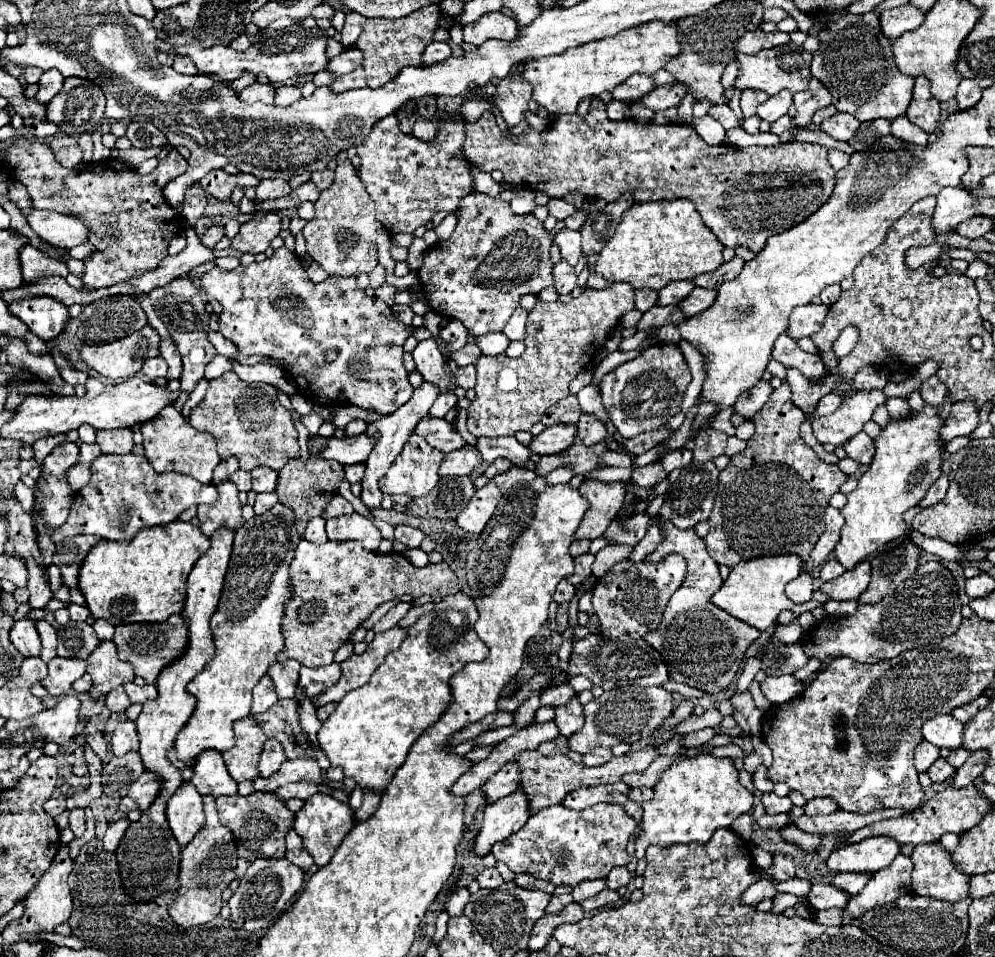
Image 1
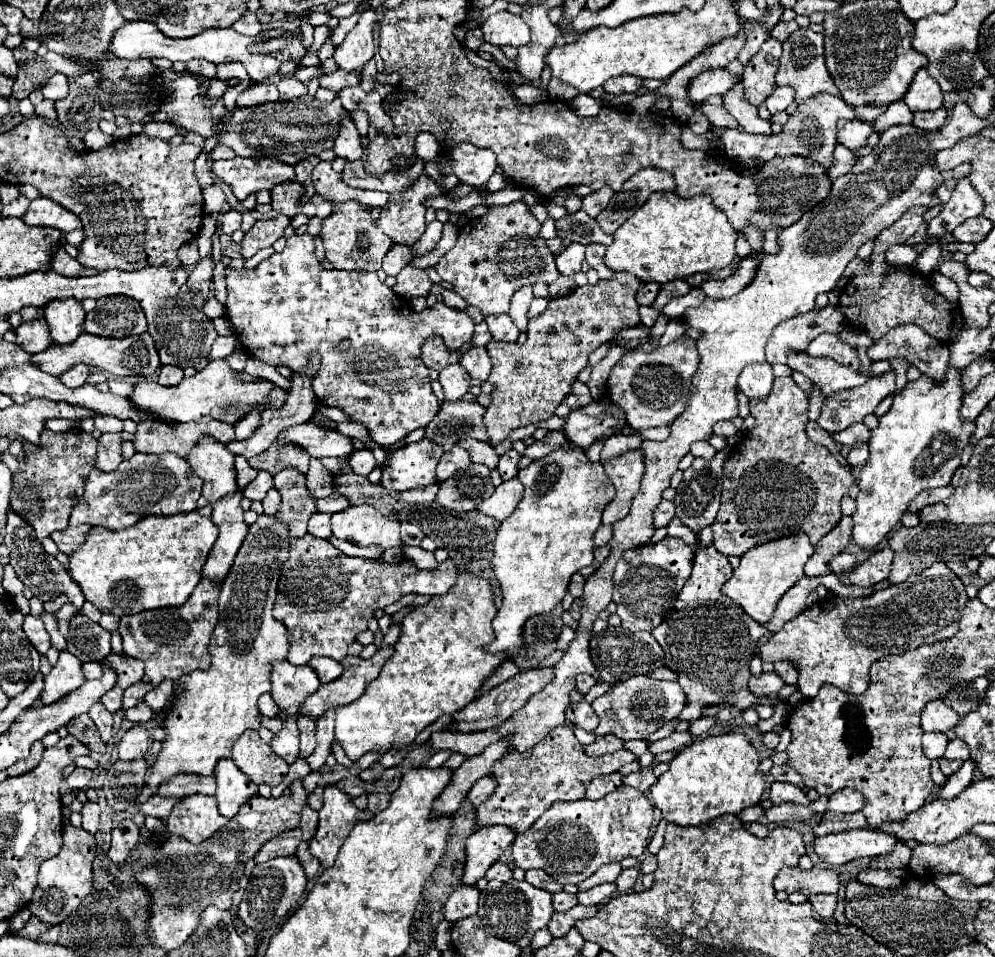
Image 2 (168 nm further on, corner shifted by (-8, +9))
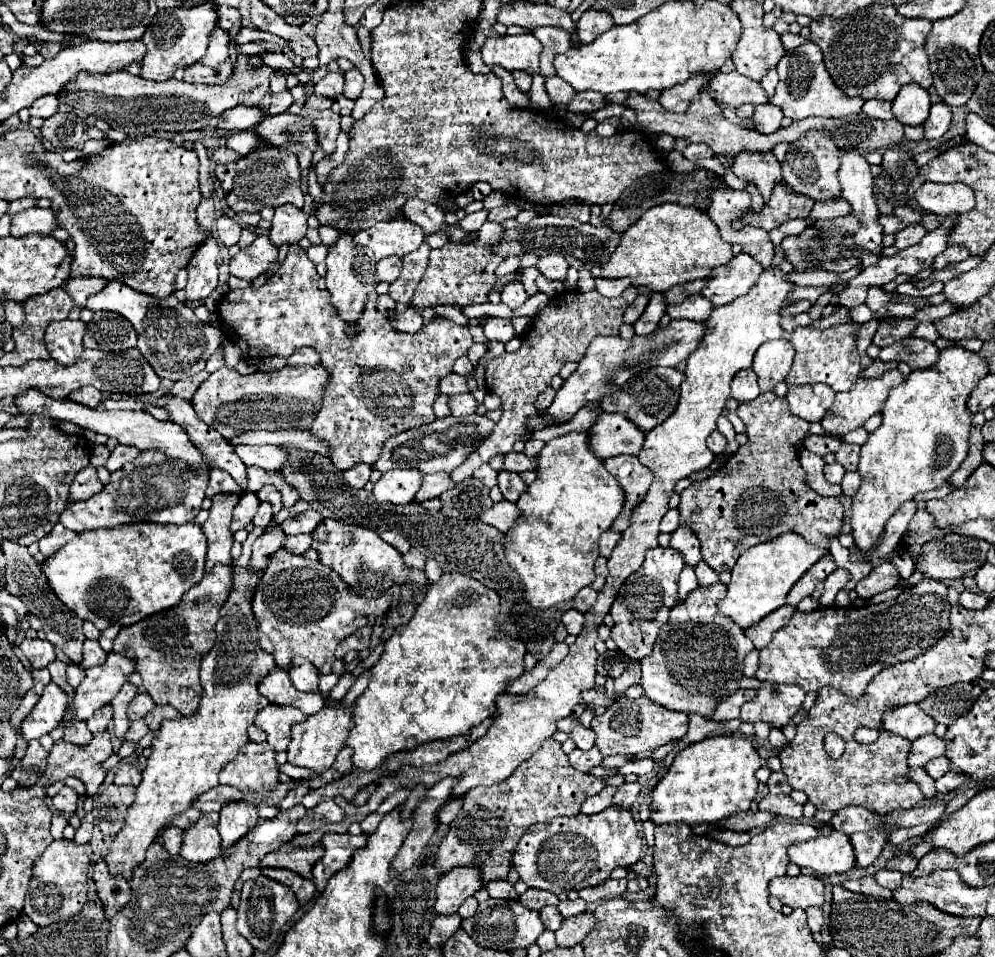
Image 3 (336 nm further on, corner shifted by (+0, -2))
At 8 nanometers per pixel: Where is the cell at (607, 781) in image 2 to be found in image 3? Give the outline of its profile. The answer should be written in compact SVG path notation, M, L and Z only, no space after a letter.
M606 786L602 792L590 796L588 800L584 800L584 804L582 804L582 814L596 814L596 812L606 810L606 808L612 804L614 792L616 792L614 786Z

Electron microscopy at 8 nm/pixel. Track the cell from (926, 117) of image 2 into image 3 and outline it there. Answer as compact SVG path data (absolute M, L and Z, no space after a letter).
M944 102L932 104L930 116L928 116L926 124L922 126L924 128L924 138L926 140L940 140L946 134L948 126L950 126L950 120L952 120L950 108Z

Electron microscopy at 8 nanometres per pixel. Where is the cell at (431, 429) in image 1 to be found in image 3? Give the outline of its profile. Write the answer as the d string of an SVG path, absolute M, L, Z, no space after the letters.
M482 464L472 476L476 478L476 480L480 480L480 482L484 482L488 488L492 488L492 486L496 486L496 470L492 470L490 468L490 464Z

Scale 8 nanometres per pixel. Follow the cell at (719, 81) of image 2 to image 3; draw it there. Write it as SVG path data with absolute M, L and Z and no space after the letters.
M716 72L716 76L708 82L708 90L716 96L716 102L720 106L726 106L732 110L746 102L754 106L768 102L760 82L754 82L738 72L730 72L730 74Z

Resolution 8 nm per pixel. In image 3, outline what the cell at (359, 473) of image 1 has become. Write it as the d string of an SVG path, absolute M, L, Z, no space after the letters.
M356 464L356 468L350 468L348 472L344 472L344 480L348 480L348 484L352 484L352 488L364 488L364 484L370 478L370 464Z

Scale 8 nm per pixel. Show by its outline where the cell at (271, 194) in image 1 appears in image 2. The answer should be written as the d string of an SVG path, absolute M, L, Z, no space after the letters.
M286 181L276 185L276 189L272 189L272 209L276 213L282 213L286 217L296 217L298 215L298 203L304 195L304 187L296 181Z

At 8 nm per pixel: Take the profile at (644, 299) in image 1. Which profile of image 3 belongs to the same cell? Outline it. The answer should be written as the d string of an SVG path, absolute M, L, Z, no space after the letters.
M638 294L638 298L626 308L626 312L624 312L624 322L626 322L626 324L634 324L634 322L642 316L646 304L648 304L648 296L646 296L646 294Z

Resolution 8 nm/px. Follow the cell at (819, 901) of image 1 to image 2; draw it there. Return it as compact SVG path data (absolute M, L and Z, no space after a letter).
M784 867L774 879L774 887L778 891L786 893L798 891L804 893L806 897L816 893L836 893L838 885L840 885L838 873L822 867L812 867L808 871L802 871L800 867Z

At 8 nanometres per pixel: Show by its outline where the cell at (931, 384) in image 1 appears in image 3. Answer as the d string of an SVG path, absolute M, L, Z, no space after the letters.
M904 338L898 340L896 344L882 348L880 350L880 360L896 360L896 362L906 362L912 370L926 370L928 366L934 366L938 362L940 350L934 346L934 342L922 340L922 338Z

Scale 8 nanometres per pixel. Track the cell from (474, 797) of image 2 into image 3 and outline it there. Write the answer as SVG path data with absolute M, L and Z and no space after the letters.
M462 796L448 800L448 802L442 806L442 810L440 810L440 814L438 814L438 820L440 820L442 824L450 824L450 822L460 814L460 808L462 808Z

